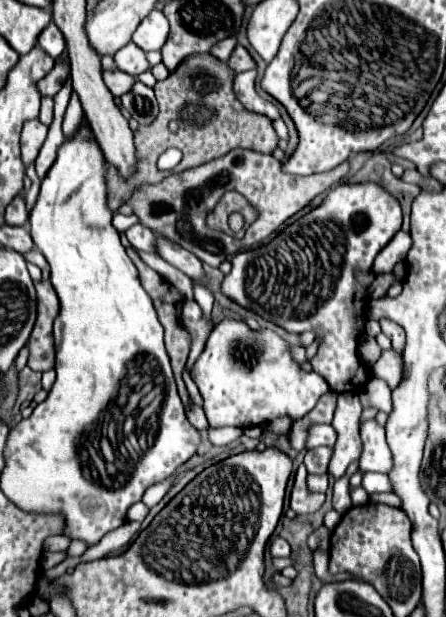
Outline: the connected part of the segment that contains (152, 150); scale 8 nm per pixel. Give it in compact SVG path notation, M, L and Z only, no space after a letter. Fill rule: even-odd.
M193 54L193 56L187 56L177 66L177 70L173 70L163 82L157 82L153 86L155 96L159 100L159 116L155 118L153 124L137 126L137 130L133 132L135 134L133 140L137 144L137 154L141 156L141 164L137 164L137 176L131 176L129 180L121 180L121 176L117 176L117 168L111 168L111 164L107 164L105 182L109 184L109 208L113 212L131 196L131 192L137 188L137 184L143 184L143 182L155 184L155 182L161 182L165 174L171 174L171 172L161 172L157 168L157 158L171 146L175 146L175 148L179 148L183 152L183 160L175 166L175 172L181 172L185 168L193 168L193 166L205 164L205 162L209 162L213 158L225 156L233 148L251 148L251 150L257 150L257 152L271 154L271 150L277 146L277 140L279 140L273 126L271 126L271 120L243 108L243 104L233 94L233 86L231 86L233 76L235 76L233 70L225 62L217 60L215 56L211 56L211 54ZM173 120L179 122L177 132L169 130L169 122L173 122Z

